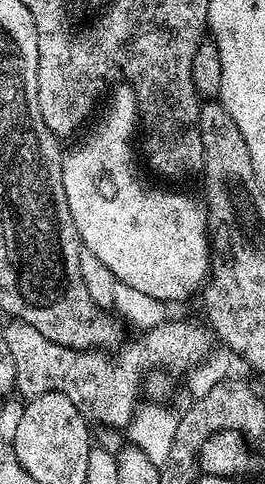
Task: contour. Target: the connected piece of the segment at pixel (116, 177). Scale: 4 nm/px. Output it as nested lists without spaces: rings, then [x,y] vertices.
[[[119,85],[114,88],[115,91],[115,100],[111,103],[111,108],[107,111],[107,116],[103,119],[103,124],[100,125],[99,128],[96,129],[95,132],[92,133],[91,136],[88,137],[87,140],[84,141],[83,144],[80,145],[80,147],[75,147],[72,149],[71,152],[66,152],[66,154],[63,155],[63,168],[61,169],[61,181],[65,185],[65,201],[69,201],[69,213],[73,217],[73,225],[77,229],[77,233],[79,234],[79,242],[82,244],[82,246],[87,250],[89,253],[93,253],[93,257],[98,257],[103,264],[106,265],[109,269],[109,273],[113,273],[113,277],[116,281],[120,283],[124,283],[125,285],[130,285],[132,289],[137,289],[141,293],[146,293],[148,297],[157,297],[158,299],[163,300],[164,303],[168,305],[174,305],[175,302],[178,301],[178,299],[187,299],[190,297],[191,294],[198,292],[200,288],[204,286],[205,280],[208,278],[209,275],[209,236],[207,233],[207,217],[204,211],[204,208],[202,206],[199,207],[197,204],[194,203],[193,200],[190,199],[187,195],[178,195],[175,191],[162,191],[159,187],[143,187],[143,183],[139,179],[135,179],[135,155],[137,159],[137,151],[135,148],[135,151],[133,148],[131,148],[131,138],[136,138],[137,135],[137,104],[135,102],[135,95],[132,93],[131,88],[126,85]]]

